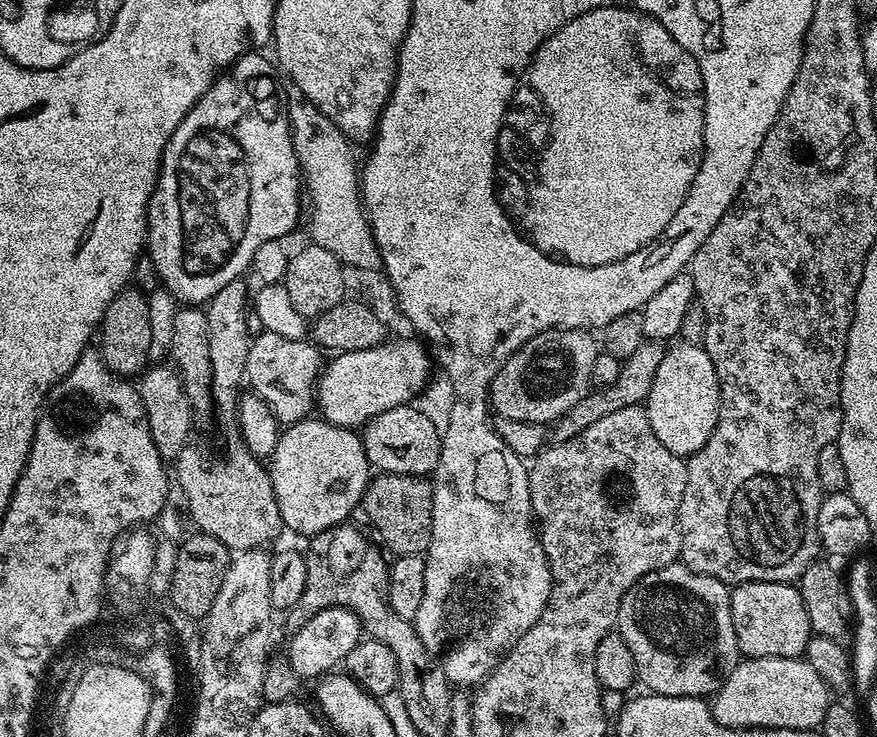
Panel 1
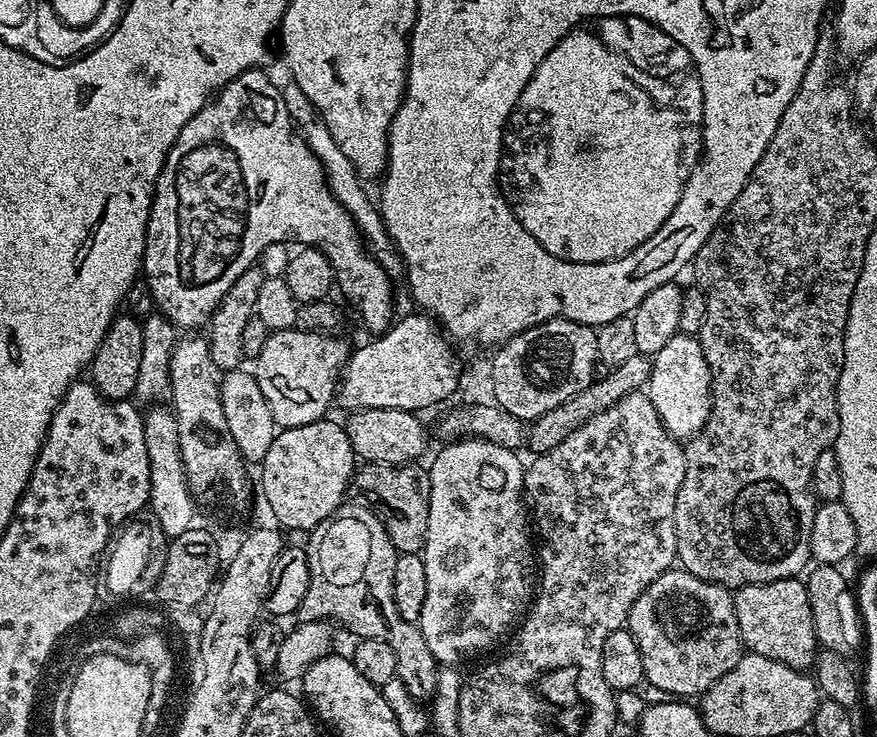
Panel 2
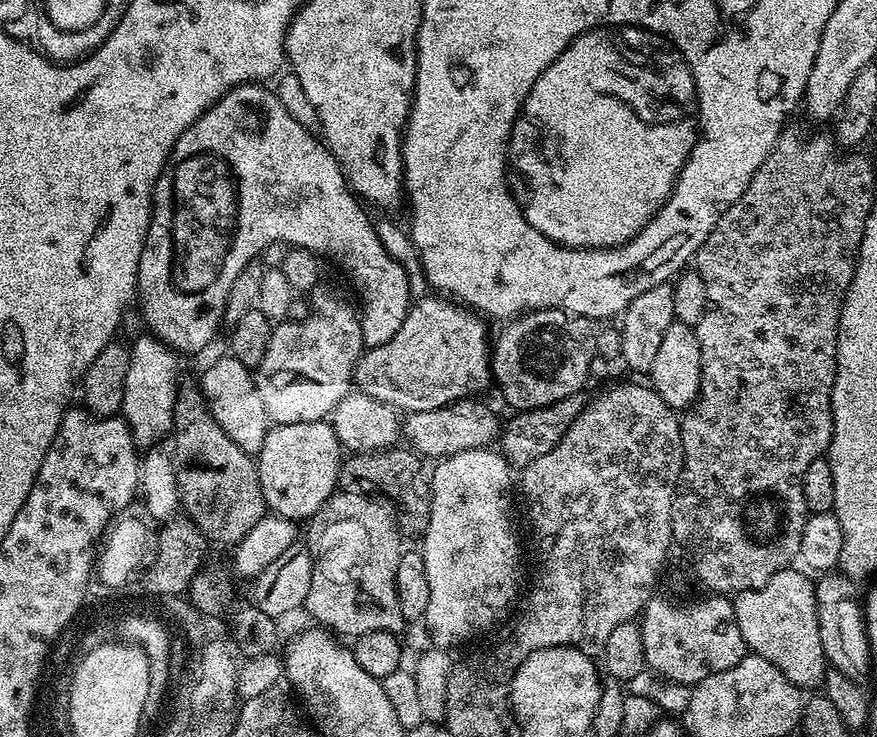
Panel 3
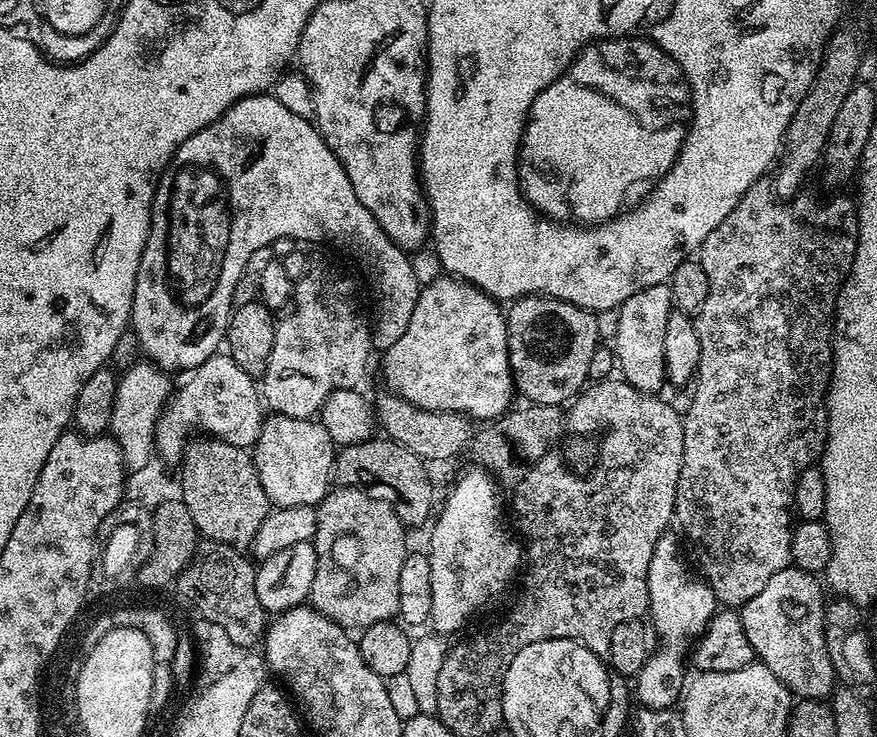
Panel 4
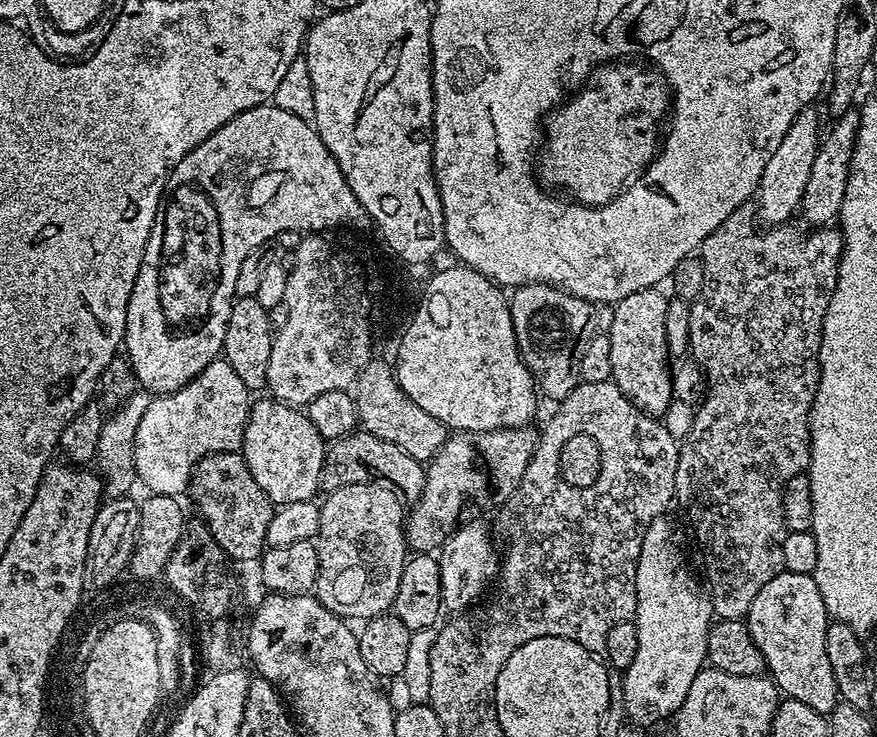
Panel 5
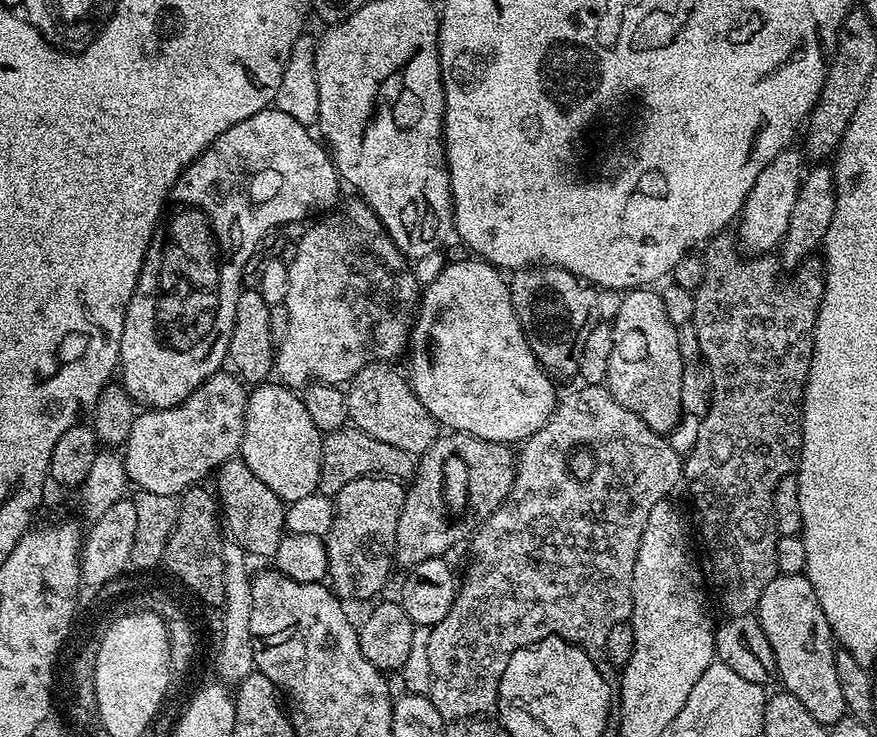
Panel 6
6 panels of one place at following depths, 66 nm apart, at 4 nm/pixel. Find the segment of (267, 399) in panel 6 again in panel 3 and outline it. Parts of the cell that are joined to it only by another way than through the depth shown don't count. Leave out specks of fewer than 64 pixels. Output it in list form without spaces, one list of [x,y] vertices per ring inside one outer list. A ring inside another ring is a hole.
[[[328,420],[278,424],[269,427],[255,462],[267,511],[288,520],[307,522],[337,491],[342,449]]]

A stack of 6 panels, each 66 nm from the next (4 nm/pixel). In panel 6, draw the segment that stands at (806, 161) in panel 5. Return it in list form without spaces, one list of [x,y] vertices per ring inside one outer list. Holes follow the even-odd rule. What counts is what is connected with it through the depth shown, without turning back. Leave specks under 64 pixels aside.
[[[796,146],[784,148],[777,154],[764,169],[754,178],[754,186],[750,186],[750,194],[746,194],[744,207],[740,209],[738,225],[740,224],[740,236],[738,244],[748,254],[768,254],[779,245],[786,234],[786,226],[790,226],[790,213],[794,207],[794,198],[798,198],[800,181],[804,178],[806,160],[801,149]]]

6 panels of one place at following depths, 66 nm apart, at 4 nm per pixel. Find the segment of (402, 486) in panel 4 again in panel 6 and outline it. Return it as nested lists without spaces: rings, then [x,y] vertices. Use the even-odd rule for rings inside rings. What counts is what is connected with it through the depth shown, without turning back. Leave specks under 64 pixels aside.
[[[345,426],[327,433],[322,439],[318,491],[324,496],[335,498],[346,482],[354,482],[354,478],[363,476],[387,476],[408,482],[416,474],[416,461],[417,457],[411,456],[406,450],[398,450],[398,446],[378,442],[378,438],[370,438],[370,434],[362,430]]]

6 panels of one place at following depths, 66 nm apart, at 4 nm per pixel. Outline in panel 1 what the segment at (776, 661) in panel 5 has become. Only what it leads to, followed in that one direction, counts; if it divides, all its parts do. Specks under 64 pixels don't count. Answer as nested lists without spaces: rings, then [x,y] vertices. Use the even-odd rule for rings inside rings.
[[[746,582],[737,584],[731,589],[732,621],[734,634],[740,647],[741,657],[751,658],[800,658],[808,651],[808,639],[814,633],[810,626],[810,618],[806,614],[806,606],[802,602],[802,594],[795,583],[779,584],[778,582]]]

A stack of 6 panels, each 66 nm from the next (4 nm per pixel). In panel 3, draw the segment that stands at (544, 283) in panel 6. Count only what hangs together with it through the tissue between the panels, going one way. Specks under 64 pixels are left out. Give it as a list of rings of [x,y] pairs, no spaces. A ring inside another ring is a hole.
[[[557,308],[525,312],[503,325],[490,352],[490,376],[512,410],[545,408],[581,391],[592,372],[596,350],[593,321]]]

